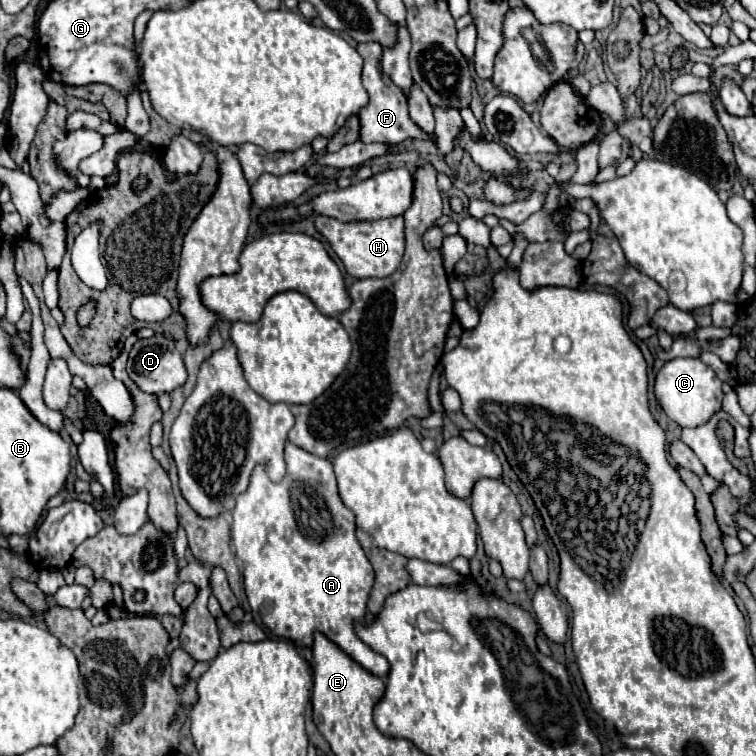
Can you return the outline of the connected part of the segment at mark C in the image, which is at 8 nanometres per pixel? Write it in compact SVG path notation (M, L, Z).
M674 358L668 360L656 374L654 394L670 420L682 428L696 428L710 420L712 414L720 410L722 404L722 380L698 358Z

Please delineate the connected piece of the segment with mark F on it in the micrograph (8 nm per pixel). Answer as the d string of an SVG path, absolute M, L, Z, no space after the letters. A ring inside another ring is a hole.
M376 42L370 44L358 44L358 52L364 58L364 70L362 70L362 84L370 94L370 102L368 106L364 106L358 112L360 118L360 142L364 144L372 144L372 142L380 142L380 144L400 144L406 138L424 138L424 140L436 140L430 134L424 134L408 116L408 100L404 98L404 94L400 94L400 88L382 72L380 66L380 58L382 58L382 46Z

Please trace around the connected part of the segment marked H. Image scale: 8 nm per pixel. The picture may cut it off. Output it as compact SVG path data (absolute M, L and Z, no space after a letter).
M318 214L316 230L330 242L336 256L346 266L346 272L354 278L386 278L396 272L404 254L404 218L382 218L374 222L338 222L334 218Z

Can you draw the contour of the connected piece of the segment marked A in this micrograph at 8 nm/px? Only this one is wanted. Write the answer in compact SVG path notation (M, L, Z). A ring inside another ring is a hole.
M290 442L286 444L284 458L284 480L280 484L274 484L270 482L268 474L264 474L264 468L256 466L248 490L240 494L240 498L236 498L236 506L232 510L232 544L236 556L242 560L248 604L254 612L260 612L264 626L270 628L276 636L290 640L298 646L312 648L314 632L322 632L364 670L378 678L386 678L390 672L388 660L364 646L364 642L360 642L354 632L354 624L362 624L366 618L366 604L374 584L374 570L356 540L354 514L344 506L338 496L332 462L326 458L318 458Z

